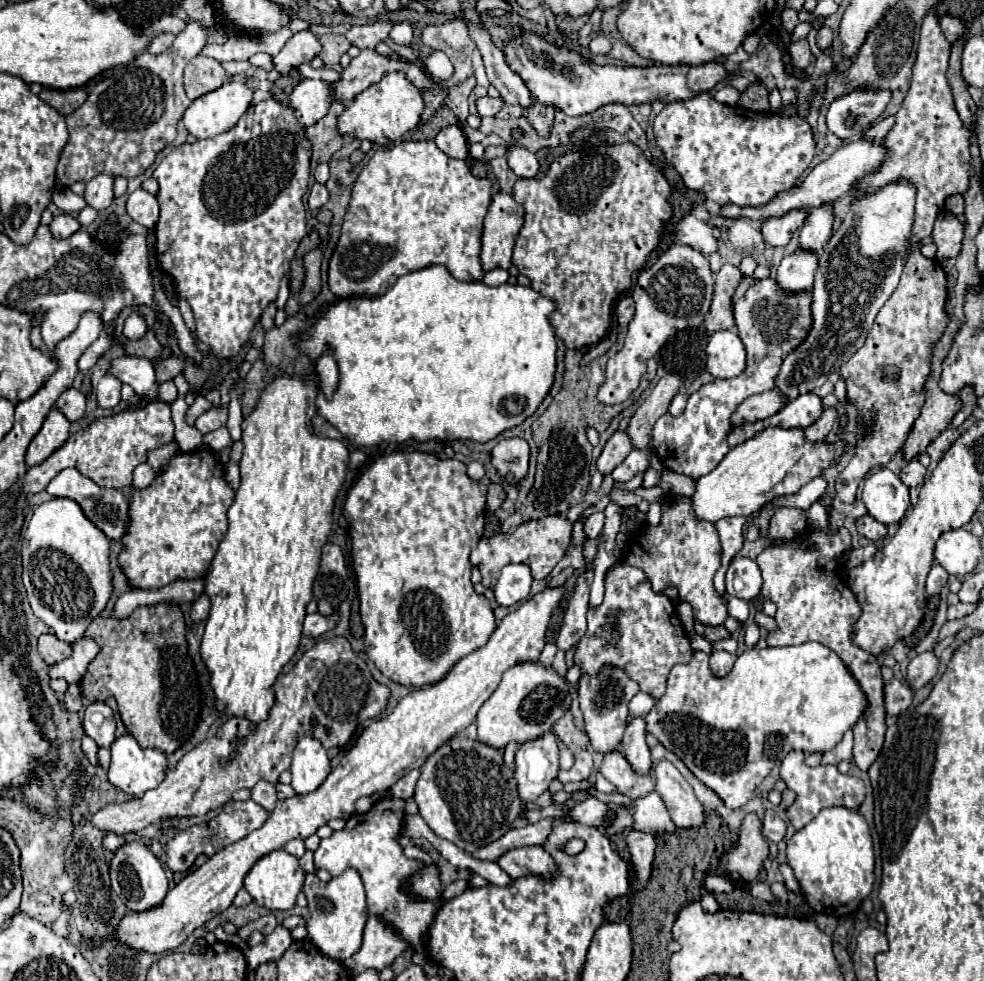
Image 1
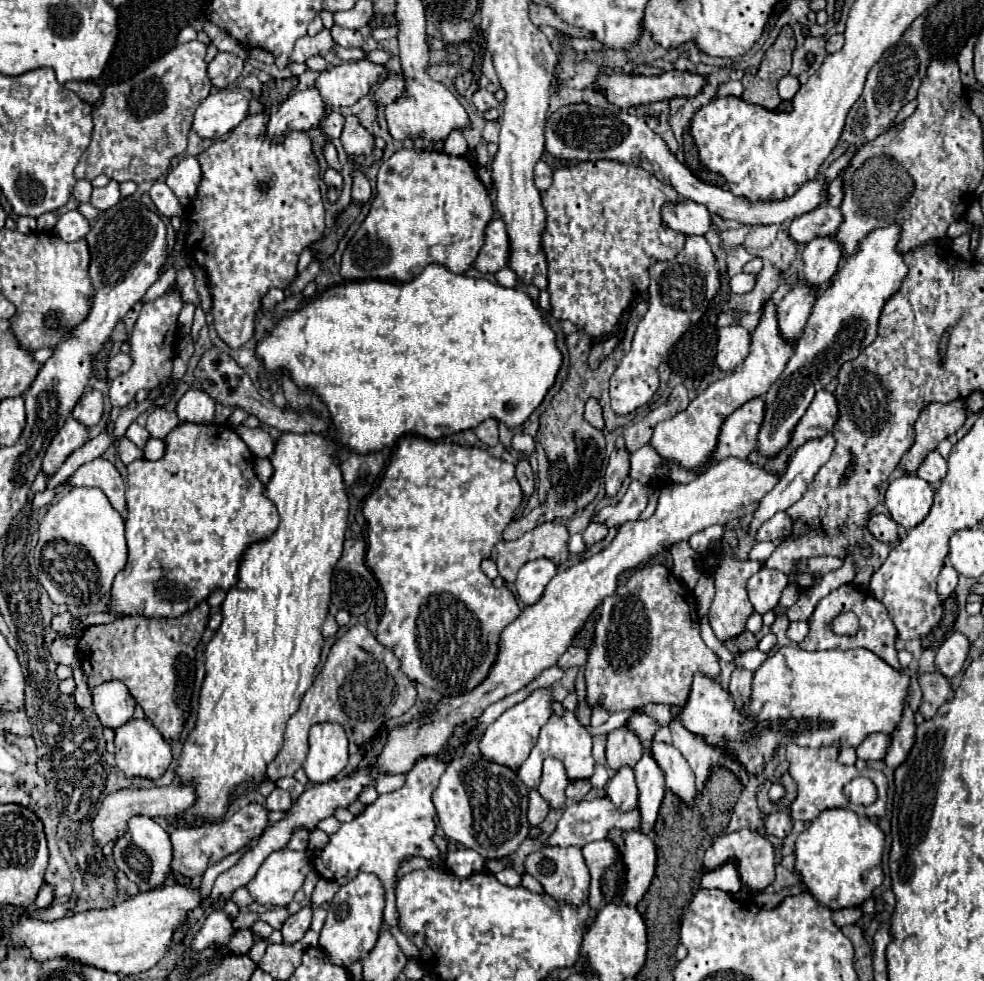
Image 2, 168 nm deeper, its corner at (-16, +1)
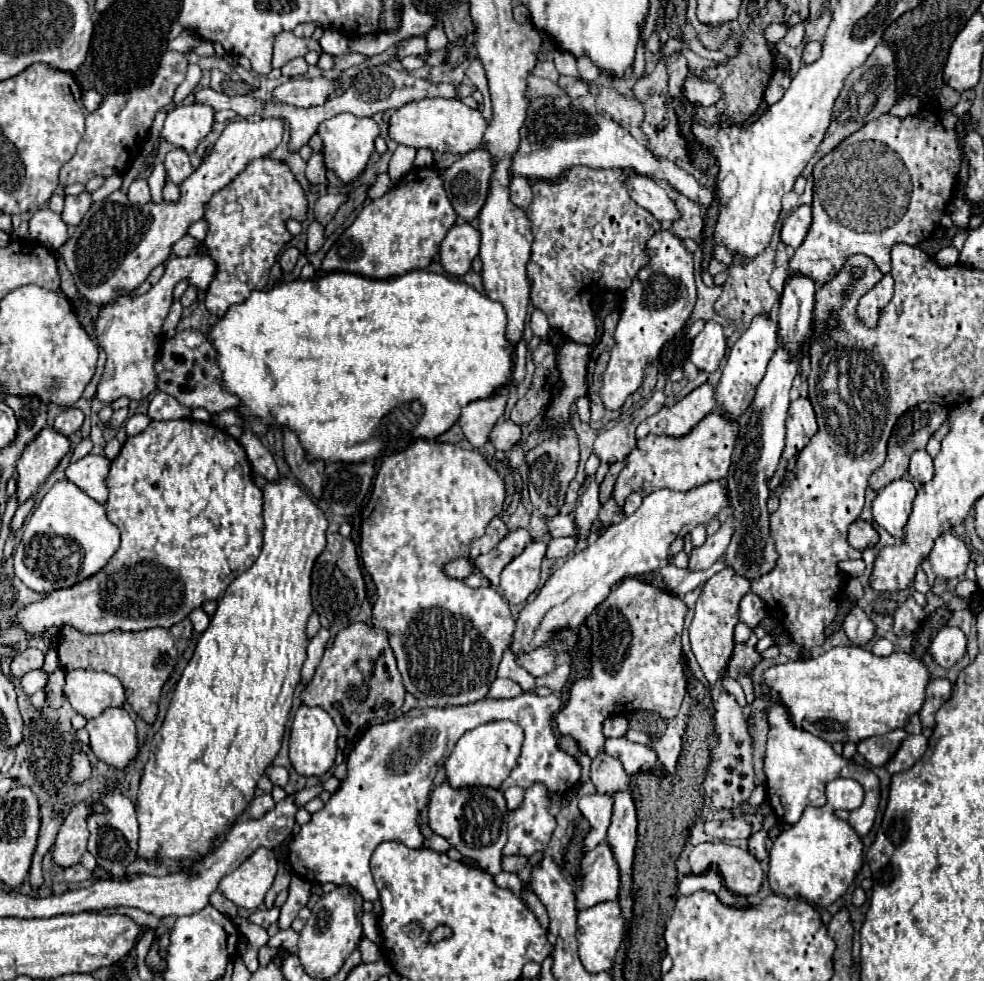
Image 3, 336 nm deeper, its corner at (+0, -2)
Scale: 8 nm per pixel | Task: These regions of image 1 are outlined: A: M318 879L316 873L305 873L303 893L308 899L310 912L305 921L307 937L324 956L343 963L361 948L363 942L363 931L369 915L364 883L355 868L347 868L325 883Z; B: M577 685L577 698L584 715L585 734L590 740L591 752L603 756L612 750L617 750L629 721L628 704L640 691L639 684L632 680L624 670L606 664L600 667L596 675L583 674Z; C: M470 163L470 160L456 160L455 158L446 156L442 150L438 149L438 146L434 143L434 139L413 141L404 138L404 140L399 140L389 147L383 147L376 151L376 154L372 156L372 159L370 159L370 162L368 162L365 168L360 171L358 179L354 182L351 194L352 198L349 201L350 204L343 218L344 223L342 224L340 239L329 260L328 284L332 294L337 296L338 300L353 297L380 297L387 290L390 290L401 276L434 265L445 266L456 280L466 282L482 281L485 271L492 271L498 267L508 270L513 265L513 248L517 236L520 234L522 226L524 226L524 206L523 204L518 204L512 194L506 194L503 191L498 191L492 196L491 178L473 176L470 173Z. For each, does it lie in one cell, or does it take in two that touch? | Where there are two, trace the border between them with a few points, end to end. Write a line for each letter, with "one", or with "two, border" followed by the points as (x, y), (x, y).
A: one
B: one
C: two, border (493, 196), (483, 219), (480, 237), (480, 253), (478, 256), (484, 271)

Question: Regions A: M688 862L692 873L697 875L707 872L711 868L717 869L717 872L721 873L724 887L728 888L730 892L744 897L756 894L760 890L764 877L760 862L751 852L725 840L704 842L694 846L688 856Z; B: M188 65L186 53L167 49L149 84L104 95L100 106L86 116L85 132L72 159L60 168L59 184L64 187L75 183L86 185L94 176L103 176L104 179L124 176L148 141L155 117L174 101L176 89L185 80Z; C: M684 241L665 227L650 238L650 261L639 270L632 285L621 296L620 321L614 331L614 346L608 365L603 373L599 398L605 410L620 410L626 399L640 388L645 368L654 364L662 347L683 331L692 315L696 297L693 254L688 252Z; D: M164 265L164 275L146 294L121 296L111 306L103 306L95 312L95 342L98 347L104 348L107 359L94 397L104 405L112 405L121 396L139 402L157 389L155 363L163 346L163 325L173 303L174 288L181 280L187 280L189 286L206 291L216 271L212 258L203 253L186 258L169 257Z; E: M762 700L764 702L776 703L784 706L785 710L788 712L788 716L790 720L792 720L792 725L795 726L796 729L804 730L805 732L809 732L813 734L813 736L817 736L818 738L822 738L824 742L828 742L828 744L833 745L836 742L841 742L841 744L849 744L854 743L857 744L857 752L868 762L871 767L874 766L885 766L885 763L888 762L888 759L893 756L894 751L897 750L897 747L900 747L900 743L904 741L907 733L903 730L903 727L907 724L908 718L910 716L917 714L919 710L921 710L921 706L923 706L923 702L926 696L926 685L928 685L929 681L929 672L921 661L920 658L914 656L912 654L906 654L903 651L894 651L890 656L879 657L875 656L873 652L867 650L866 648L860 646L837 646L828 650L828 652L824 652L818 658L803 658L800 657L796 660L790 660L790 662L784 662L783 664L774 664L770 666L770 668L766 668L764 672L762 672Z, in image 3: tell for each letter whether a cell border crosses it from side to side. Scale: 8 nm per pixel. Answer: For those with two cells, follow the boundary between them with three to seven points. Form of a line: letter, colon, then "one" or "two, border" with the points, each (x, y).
A: one
B: one
C: one
D: one
E: two, border (902, 729), (896, 728), (885, 733), (871, 735), (856, 743)

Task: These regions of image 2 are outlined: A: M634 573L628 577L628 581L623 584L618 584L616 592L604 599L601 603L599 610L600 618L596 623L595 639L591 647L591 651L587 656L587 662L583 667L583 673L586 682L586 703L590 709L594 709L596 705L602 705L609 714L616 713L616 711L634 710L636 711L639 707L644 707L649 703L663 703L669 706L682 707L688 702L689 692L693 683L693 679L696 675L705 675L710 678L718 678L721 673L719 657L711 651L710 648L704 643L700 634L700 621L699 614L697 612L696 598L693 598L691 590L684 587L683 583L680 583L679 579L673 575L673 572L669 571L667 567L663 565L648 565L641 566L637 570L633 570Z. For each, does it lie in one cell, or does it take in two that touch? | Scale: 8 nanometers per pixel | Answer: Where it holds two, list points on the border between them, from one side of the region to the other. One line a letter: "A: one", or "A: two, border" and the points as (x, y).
A: one

